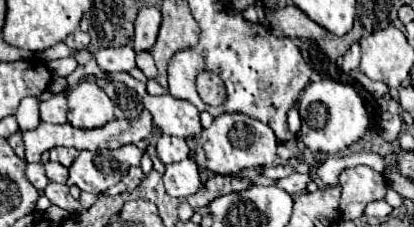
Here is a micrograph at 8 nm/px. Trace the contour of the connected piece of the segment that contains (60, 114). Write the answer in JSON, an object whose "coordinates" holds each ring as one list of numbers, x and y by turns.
{"coordinates":[[53,95,41,103,41,121,67,123,67,99,65,95]]}

